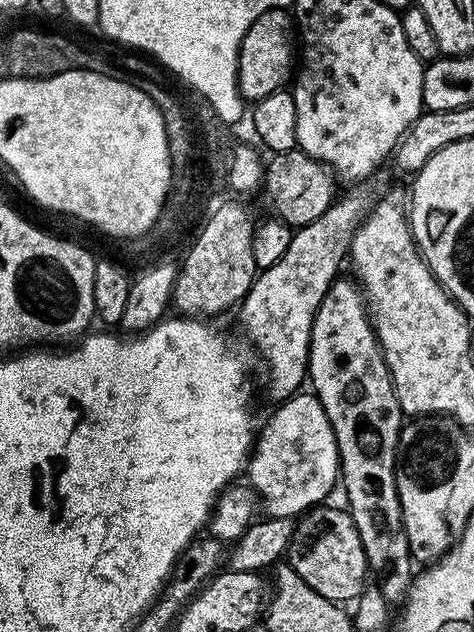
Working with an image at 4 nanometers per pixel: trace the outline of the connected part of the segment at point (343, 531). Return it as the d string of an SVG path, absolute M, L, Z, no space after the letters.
M328 505L314 506L299 516L292 532L292 542L288 545L286 562L294 568L294 572L298 572L298 576L302 576L302 580L306 580L306 584L310 584L310 588L314 588L314 592L318 592L318 596L326 596L326 600L331 602L352 604L365 588L364 577L369 577L370 574L366 552L362 548L362 540L358 536L352 515L347 509L340 507L339 510L336 506Z

